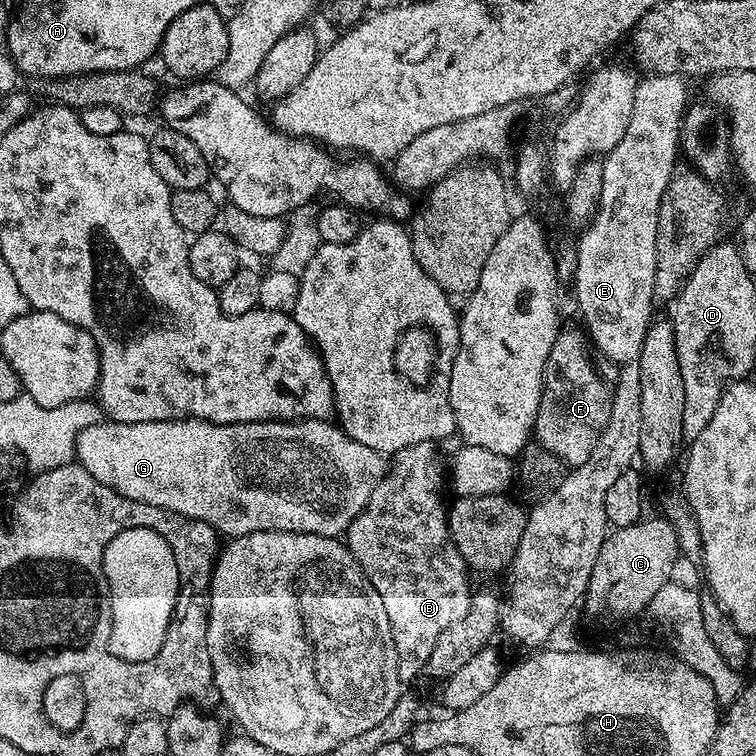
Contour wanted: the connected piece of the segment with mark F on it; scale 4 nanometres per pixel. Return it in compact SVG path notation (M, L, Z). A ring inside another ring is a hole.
M579 327L566 328L557 331L554 346L546 358L544 389L536 415L534 436L564 465L575 466L586 462L586 458L594 454L594 446L598 446L598 438L602 438L602 430L606 430L606 422L610 418L612 394L609 385L596 371L589 337Z

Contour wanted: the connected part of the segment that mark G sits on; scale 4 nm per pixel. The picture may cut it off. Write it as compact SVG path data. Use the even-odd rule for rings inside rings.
M177 418L133 424L101 422L86 426L82 434L78 434L75 459L97 482L113 488L118 494L143 504L158 506L162 510L191 520L206 522L210 527L215 528L221 537L228 536L227 538L255 532L309 532L311 536L339 537L347 533L354 518L358 518L358 514L368 507L369 495L376 489L376 483L385 474L385 469L380 468L381 453L372 452L370 446L362 446L362 442L354 442L354 438L345 434L343 428L328 420L259 420L249 424L212 424L209 420Z

